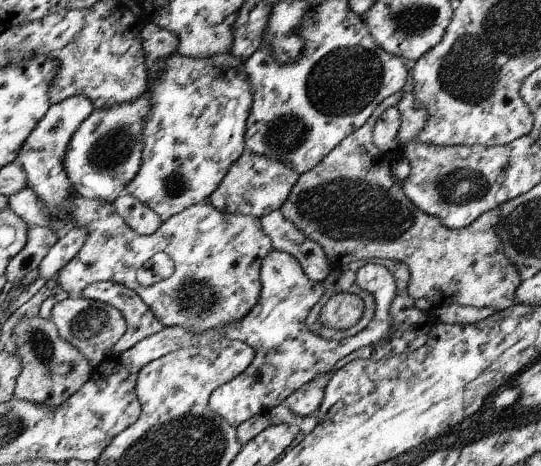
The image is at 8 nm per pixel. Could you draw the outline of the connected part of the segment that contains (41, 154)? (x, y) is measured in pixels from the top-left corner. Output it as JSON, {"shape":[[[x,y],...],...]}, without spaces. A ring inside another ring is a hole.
{"shape":[[[76,95],[51,105],[31,135],[23,144],[22,151],[16,162],[23,164],[27,171],[27,186],[32,189],[51,208],[53,216],[52,227],[56,232],[64,233],[71,226],[71,198],[74,196],[74,186],[70,184],[68,175],[62,168],[62,161],[68,148],[68,142],[78,127],[94,111],[95,105],[87,96]]]}

